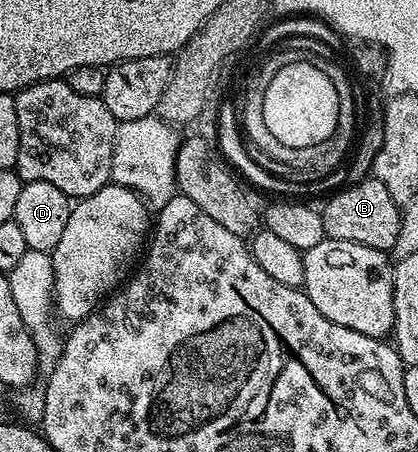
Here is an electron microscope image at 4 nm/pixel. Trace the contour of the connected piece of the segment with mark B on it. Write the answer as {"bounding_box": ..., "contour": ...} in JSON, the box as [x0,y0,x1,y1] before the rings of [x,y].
{"bounding_box":[321,178,401,253],"contour":[[[368,178],[356,184],[347,184],[327,205],[322,205],[321,211],[326,239],[357,242],[386,253],[394,249],[399,233],[401,205],[393,202],[389,190],[385,190],[385,182]]]}

